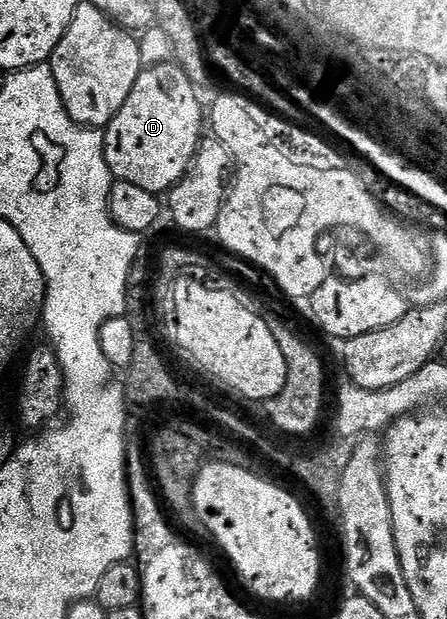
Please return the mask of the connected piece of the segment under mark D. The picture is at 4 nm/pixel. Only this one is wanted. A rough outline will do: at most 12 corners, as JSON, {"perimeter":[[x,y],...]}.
{"perimeter":[[146,65],[103,130],[116,181],[158,196],[201,147],[198,87]]}

